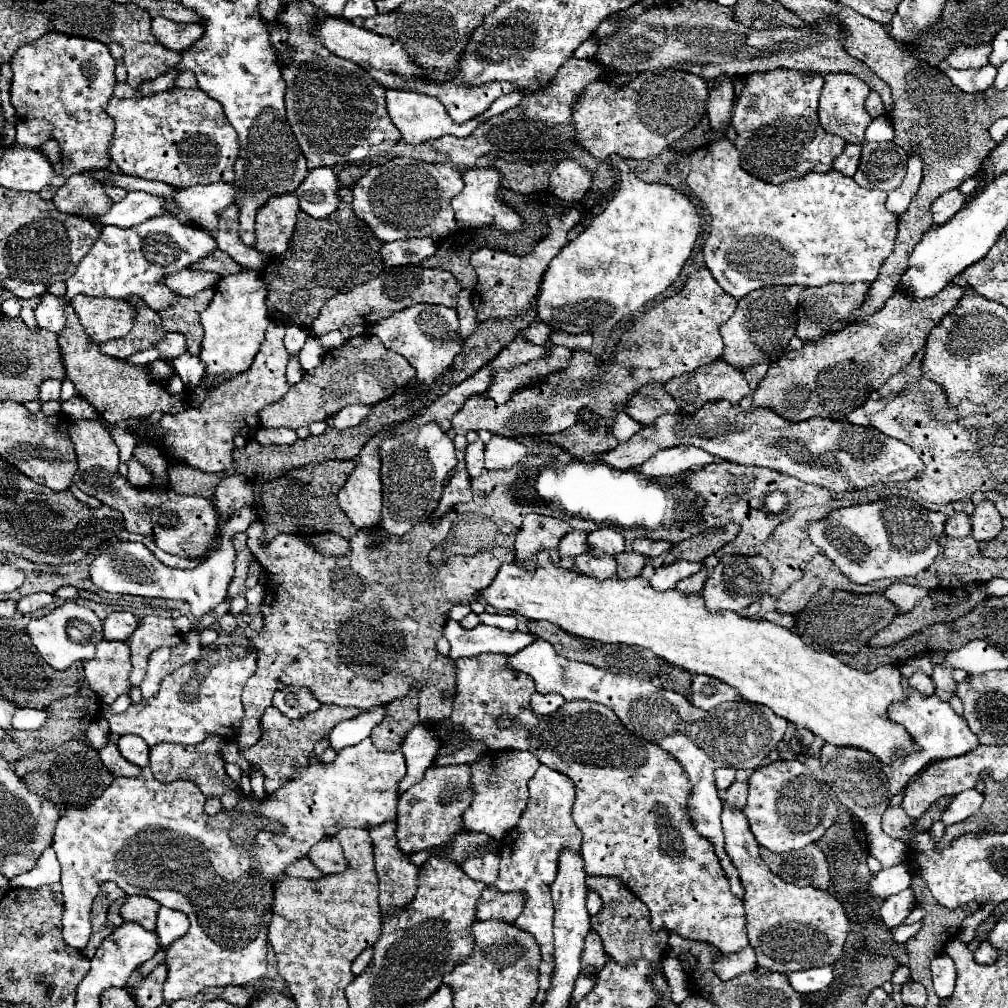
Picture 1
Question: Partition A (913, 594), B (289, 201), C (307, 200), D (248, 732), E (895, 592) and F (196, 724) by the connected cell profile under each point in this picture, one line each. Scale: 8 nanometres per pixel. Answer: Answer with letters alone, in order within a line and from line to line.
A E
B
C
D
F

